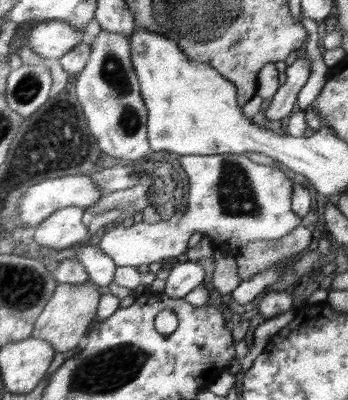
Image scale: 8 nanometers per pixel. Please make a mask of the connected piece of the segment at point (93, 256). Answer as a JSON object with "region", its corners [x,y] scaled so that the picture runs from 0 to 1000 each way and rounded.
{"region":[[[273,600],[244,618],[233,618],[221,640],[256,685],[261,708],[282,718],[307,718],[319,705],[328,705],[336,660],[279,615]]]}

